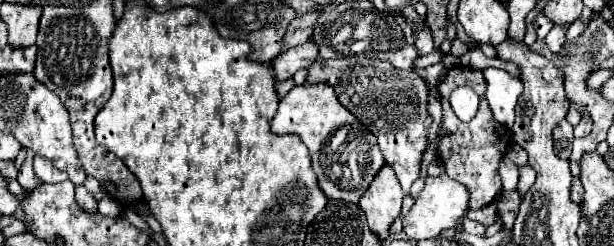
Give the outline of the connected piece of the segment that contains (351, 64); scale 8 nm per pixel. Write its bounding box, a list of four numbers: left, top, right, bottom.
[305,55,431,193]

